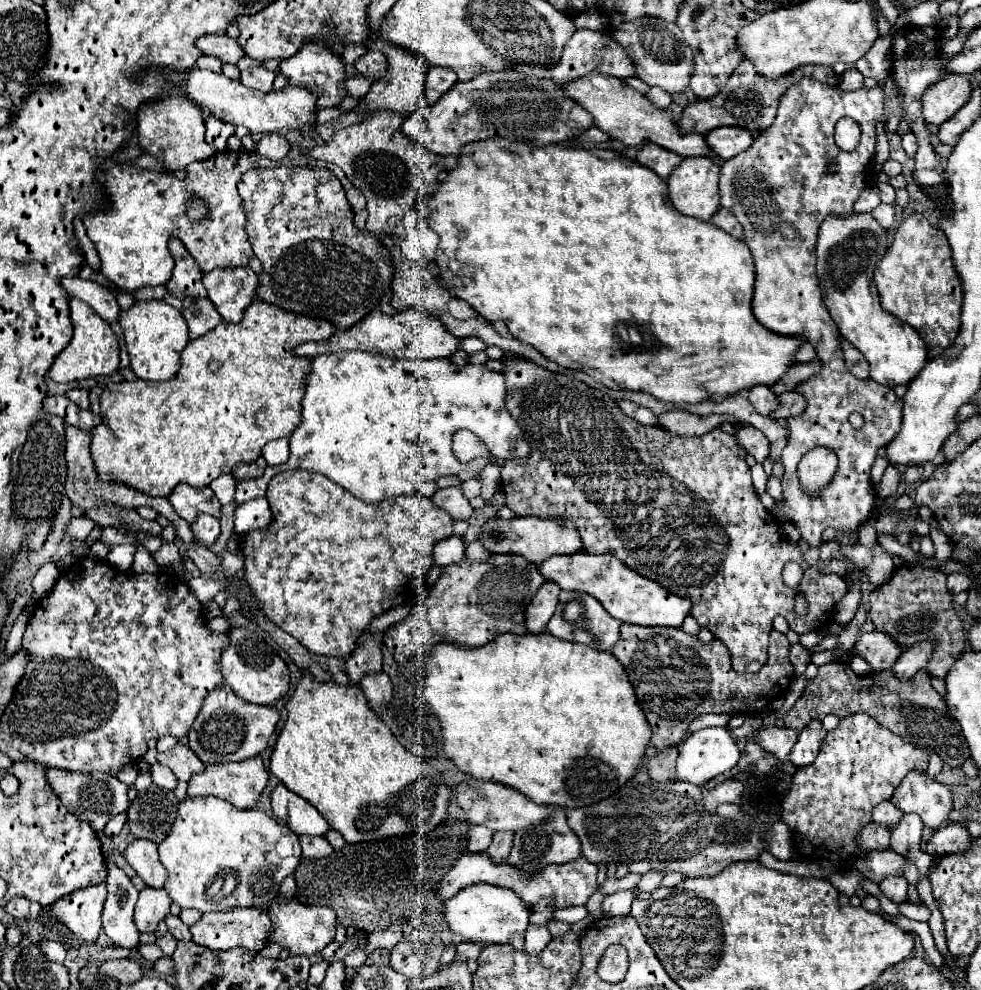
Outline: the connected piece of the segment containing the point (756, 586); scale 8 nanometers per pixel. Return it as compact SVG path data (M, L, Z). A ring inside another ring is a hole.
M511 355L511 357L505 357L501 359L503 363L503 375L505 375L505 385L507 385L507 397L505 397L505 407L507 411L513 415L513 419L519 423L519 427L523 429L527 441L531 443L531 455L523 457L523 459L495 459L485 443L481 439L477 439L475 433L463 429L463 431L457 431L453 435L453 453L459 461L467 463L467 461L473 461L473 457L481 455L481 457L487 457L489 463L499 463L501 467L501 491L505 493L505 503L507 507L517 515L517 517L527 517L527 515L537 515L537 517L543 517L543 519L555 519L557 513L567 513L567 519L575 523L577 531L579 531L579 537L583 539L583 551L585 553L611 553L615 555L619 561L623 561L629 569L637 571L639 575L659 583L661 587L665 587L667 591L679 595L679 597L687 597L691 599L691 617L697 619L697 623L701 627L707 627L717 639L723 639L723 643L727 645L729 653L731 653L731 659L733 659L733 667L735 671L739 673L755 673L759 671L759 667L767 661L767 639L769 639L769 629L771 629L771 623L773 623L773 617L775 615L783 615L789 623L789 627L795 631L795 633L809 633L809 631L817 631L823 623L827 623L827 619L831 617L835 605L839 603L839 599L847 593L847 581L845 577L837 575L837 573L825 573L823 569L819 567L807 567L803 557L801 557L801 551L797 547L793 547L791 543L787 543L783 539L783 535L779 537L779 527L777 527L777 519L771 515L771 511L767 511L763 507L763 503L759 501L757 493L755 493L755 487L753 487L753 481L751 481L751 469L745 461L747 457L747 451L735 441L733 435L727 435L723 431L711 431L711 433L705 433L703 437L695 437L695 439L681 439L681 437L675 437L675 435L669 435L663 427L645 427L637 421L633 421L631 417L627 417L619 405L609 397L605 395L603 391L599 389L593 389L589 385L585 385L583 381L575 379L571 373L555 373L555 371L547 371L543 369L541 365L529 361L529 359L523 359L519 355ZM787 561L797 561L801 567L803 567L803 579L799 583L799 591L807 597L809 601L809 613L807 617L797 617L795 611L793 611L793 597L795 597L795 589L787 587L781 579L781 571L785 567Z

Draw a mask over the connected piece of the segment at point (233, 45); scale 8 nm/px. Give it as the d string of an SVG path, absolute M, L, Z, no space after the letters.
M203 35L195 41L195 45L199 47L199 51L203 51L203 55L213 55L223 63L235 65L245 55L239 43L227 35Z

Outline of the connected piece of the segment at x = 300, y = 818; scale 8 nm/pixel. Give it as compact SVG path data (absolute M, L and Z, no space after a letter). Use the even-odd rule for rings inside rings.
M277 785L273 789L271 807L275 817L279 817L297 835L325 835L329 831L329 823L321 813L285 785Z

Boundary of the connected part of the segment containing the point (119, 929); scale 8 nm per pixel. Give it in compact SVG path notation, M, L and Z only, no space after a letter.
M103 831L99 833L99 841L101 841L101 851L105 857L105 867L107 867L107 879L105 879L105 887L107 887L107 899L105 899L105 907L103 907L103 931L107 933L107 937L117 945L117 947L137 947L139 945L139 931L133 925L133 907L137 901L137 889L131 883L131 877L127 877L127 873L123 869L119 869L115 863L111 863L111 855L117 855L117 847L113 845L113 839L107 837Z

